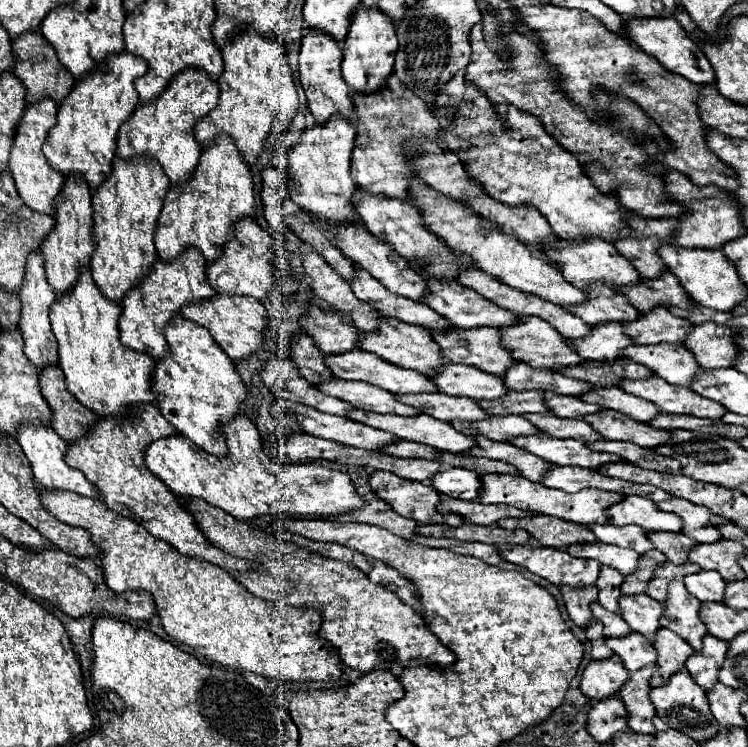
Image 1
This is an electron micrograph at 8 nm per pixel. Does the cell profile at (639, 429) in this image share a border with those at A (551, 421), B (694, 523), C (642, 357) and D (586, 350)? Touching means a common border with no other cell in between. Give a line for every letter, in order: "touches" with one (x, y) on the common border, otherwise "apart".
A: touches (594, 427)
B: apart
C: apart
D: apart

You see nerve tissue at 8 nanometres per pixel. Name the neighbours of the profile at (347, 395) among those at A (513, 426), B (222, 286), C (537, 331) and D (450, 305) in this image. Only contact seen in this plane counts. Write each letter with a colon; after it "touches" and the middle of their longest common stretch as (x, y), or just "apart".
A: apart
B: apart
C: apart
D: apart

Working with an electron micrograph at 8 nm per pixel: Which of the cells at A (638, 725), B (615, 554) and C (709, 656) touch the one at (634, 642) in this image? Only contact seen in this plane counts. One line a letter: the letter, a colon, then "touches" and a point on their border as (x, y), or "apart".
A: touches (642, 667)
B: apart
C: apart

